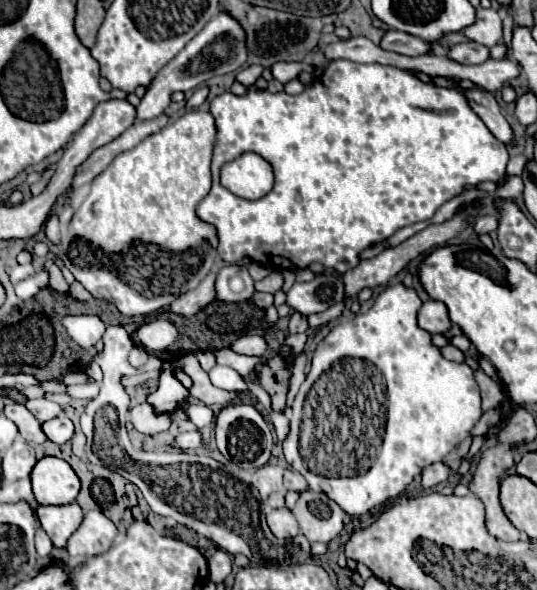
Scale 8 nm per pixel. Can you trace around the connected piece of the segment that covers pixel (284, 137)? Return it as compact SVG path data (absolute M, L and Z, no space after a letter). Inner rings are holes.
M336 59L336 61L330 61L326 65L324 73L320 75L320 79L314 79L300 95L288 95L284 91L270 93L268 89L264 89L264 91L248 89L246 95L222 93L216 99L212 99L210 113L216 121L216 143L214 143L214 153L212 153L212 189L200 201L200 205L196 209L196 215L200 217L200 221L216 227L218 241L220 241L218 253L220 253L222 261L226 261L226 263L242 263L246 257L250 257L252 261L256 261L264 267L268 265L270 269L276 269L276 271L284 271L284 269L298 271L298 269L306 269L310 263L318 261L324 267L330 267L338 273L346 273L348 269L352 269L360 263L360 253L366 247L370 247L374 243L380 243L380 241L386 241L390 235L394 235L402 227L408 227L408 225L418 223L418 221L432 219L432 215L436 213L436 209L440 205L444 205L446 201L460 195L466 187L474 187L474 185L484 183L484 181L498 181L506 173L506 163L508 163L506 145L500 143L490 133L490 129L484 125L484 121L472 111L472 107L468 105L468 101L464 97L464 91L460 87L428 85L428 83L422 83L418 77L414 77L406 71L400 71L396 67L378 65L378 63L362 65L362 63L354 63L354 61L346 61L346 59ZM246 151L264 155L264 159L268 159L268 163L272 165L274 175L276 175L276 183L274 183L272 191L266 193L258 201L248 201L248 199L236 197L234 193L224 189L218 181L218 167L224 161L232 161Z

